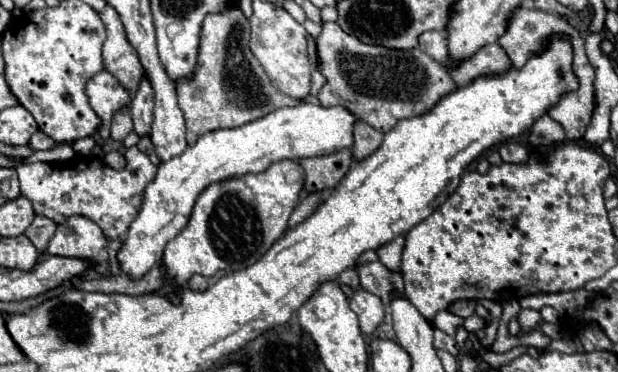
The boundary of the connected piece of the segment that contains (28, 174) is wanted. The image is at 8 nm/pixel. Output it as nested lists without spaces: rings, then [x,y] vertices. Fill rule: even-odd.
[[[130,147],[126,151],[126,161],[128,165],[122,171],[108,167],[100,159],[72,159],[64,163],[20,163],[16,173],[22,195],[32,201],[38,215],[48,217],[54,223],[60,223],[60,215],[82,215],[92,219],[106,239],[118,239],[128,231],[132,215],[140,209],[140,195],[144,193],[144,187],[156,177],[156,167],[150,163],[148,155],[138,151],[138,147]]]

